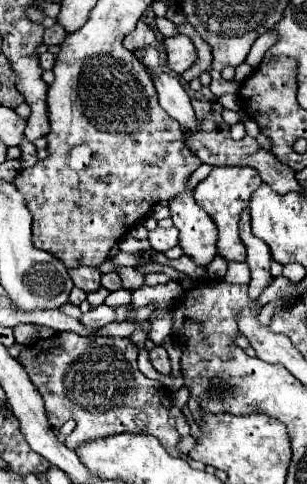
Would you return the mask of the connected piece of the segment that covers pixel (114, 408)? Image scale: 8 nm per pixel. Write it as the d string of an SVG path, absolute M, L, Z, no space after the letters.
M54 333L50 339L36 339L34 343L26 345L18 357L24 365L26 373L30 375L32 383L36 385L38 393L46 403L46 415L52 429L60 429L68 419L74 419L78 425L72 435L66 439L68 449L76 449L80 443L88 439L100 439L118 433L146 433L154 435L164 447L176 449L180 439L178 431L170 425L170 397L162 383L146 379L138 371L138 347L130 339L122 337L92 337L84 339L72 333Z

